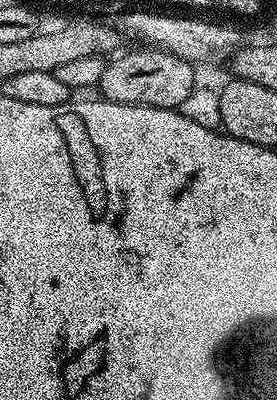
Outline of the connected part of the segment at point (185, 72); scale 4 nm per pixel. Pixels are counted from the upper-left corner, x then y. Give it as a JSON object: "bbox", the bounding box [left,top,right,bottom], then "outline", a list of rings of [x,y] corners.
{"bbox":[97,47,197,109],"outline":[[[138,47],[128,53],[112,56],[101,74],[97,93],[104,101],[121,103],[122,105],[140,105],[141,107],[161,107],[162,109],[178,109],[189,91],[197,88],[195,81],[196,66],[185,58],[179,58],[164,49],[154,47]]]}

